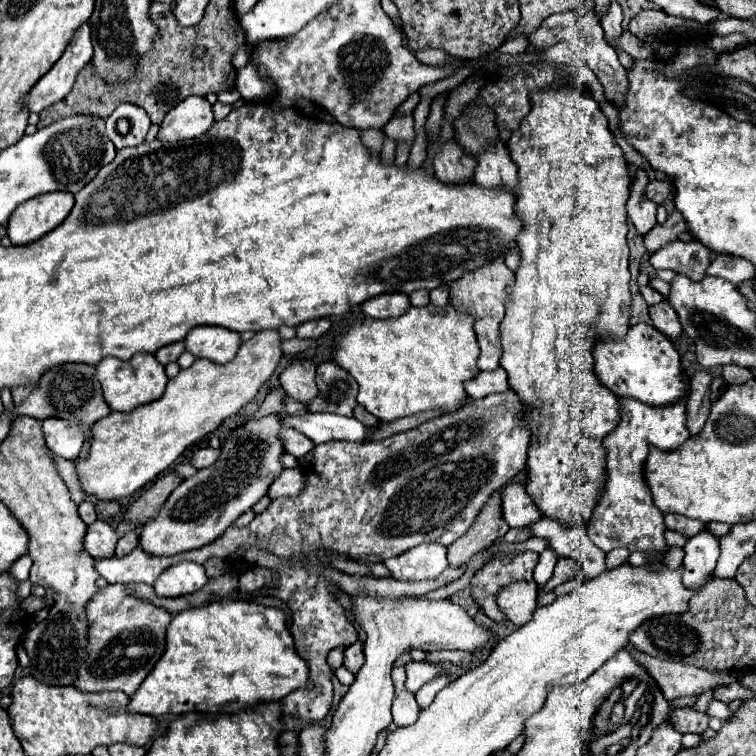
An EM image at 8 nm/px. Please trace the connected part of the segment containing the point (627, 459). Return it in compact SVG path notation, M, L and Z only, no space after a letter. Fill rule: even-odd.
M688 396L682 398L682 402L662 408L652 408L648 404L642 404L640 400L620 400L620 422L604 438L604 446L608 450L604 494L594 508L590 522L586 524L588 536L598 548L614 550L618 546L624 546L628 550L648 554L658 554L668 548L664 542L666 526L662 520L662 512L656 508L652 494L644 484L642 470L650 444L660 450L674 450L690 438L690 432L686 432L686 404Z

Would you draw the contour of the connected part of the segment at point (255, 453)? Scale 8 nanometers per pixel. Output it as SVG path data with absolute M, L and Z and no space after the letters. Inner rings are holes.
M270 414L264 416L260 420L250 420L244 426L240 426L236 432L232 432L228 436L228 440L222 444L222 454L218 458L218 462L210 468L202 468L198 470L198 474L186 478L170 496L168 500L162 504L162 508L158 510L158 514L148 520L142 528L140 528L140 548L150 554L150 556L176 556L180 552L188 552L194 550L198 546L210 544L212 540L216 540L218 536L222 536L222 532L246 510L250 510L268 490L268 486L278 478L278 474L284 470L280 464L280 454L284 452L280 440L276 438L280 430L278 424L278 416Z

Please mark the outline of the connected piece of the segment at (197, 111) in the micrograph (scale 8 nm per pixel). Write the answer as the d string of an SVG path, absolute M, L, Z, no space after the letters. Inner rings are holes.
M190 96L172 108L160 124L158 136L162 142L178 142L186 138L198 138L212 126L212 106L202 96Z

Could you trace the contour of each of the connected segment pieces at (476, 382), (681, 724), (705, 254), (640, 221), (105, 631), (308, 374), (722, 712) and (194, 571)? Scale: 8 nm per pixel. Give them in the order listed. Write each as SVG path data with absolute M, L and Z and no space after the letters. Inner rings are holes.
M498 368L492 372L480 372L472 380L468 380L464 384L464 388L466 388L468 396L476 400L476 398L484 398L484 396L494 394L494 392L506 392L510 386L508 386L506 370Z
M674 708L670 712L670 722L674 724L674 730L678 730L680 734L702 734L708 728L708 718L694 708Z
M674 240L666 248L650 254L650 264L654 270L674 270L692 280L702 280L706 276L706 268L712 262L712 252L694 242Z
M638 168L632 180L632 194L626 204L628 218L636 226L640 234L650 232L650 228L656 226L656 204L646 198L646 186L648 186L648 174L644 168Z
M108 584L104 590L98 590L84 610L88 622L88 656L78 668L74 686L82 692L120 690L132 696L166 648L166 626L172 614L126 594L122 584Z
M296 356L290 366L280 374L280 386L284 388L286 396L308 404L318 388L314 384L314 374L316 374L316 364L304 356Z
M714 700L714 702L710 704L708 714L716 716L716 718L720 718L720 720L726 720L726 718L730 718L730 716L732 716L732 712L728 710L728 706L726 706L724 702L718 702L718 700Z
M178 562L170 566L166 572L158 576L154 582L154 590L158 596L184 596L200 590L208 582L204 574L204 566L196 562Z

